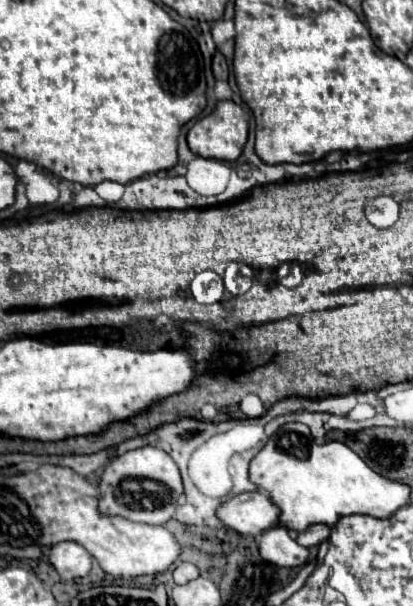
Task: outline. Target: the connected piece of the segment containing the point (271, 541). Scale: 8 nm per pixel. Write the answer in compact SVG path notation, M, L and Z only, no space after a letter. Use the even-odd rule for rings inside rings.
M277 526L263 532L263 536L259 538L259 552L267 562L277 566L287 566L287 568L305 564L309 556L309 548L297 544L289 536L285 526Z

